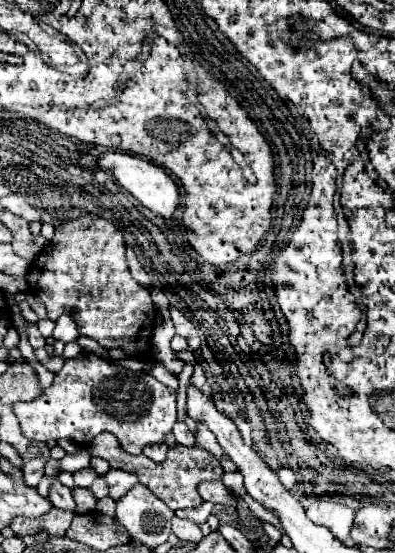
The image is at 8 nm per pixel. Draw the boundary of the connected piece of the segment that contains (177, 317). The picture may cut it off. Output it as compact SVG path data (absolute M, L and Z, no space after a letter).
M170 307L170 317L174 321L176 333L182 335L184 339L188 339L188 345L192 351L200 349L200 337L198 337L198 329L192 325L192 321L186 319L186 315L182 311L178 311L176 307Z

